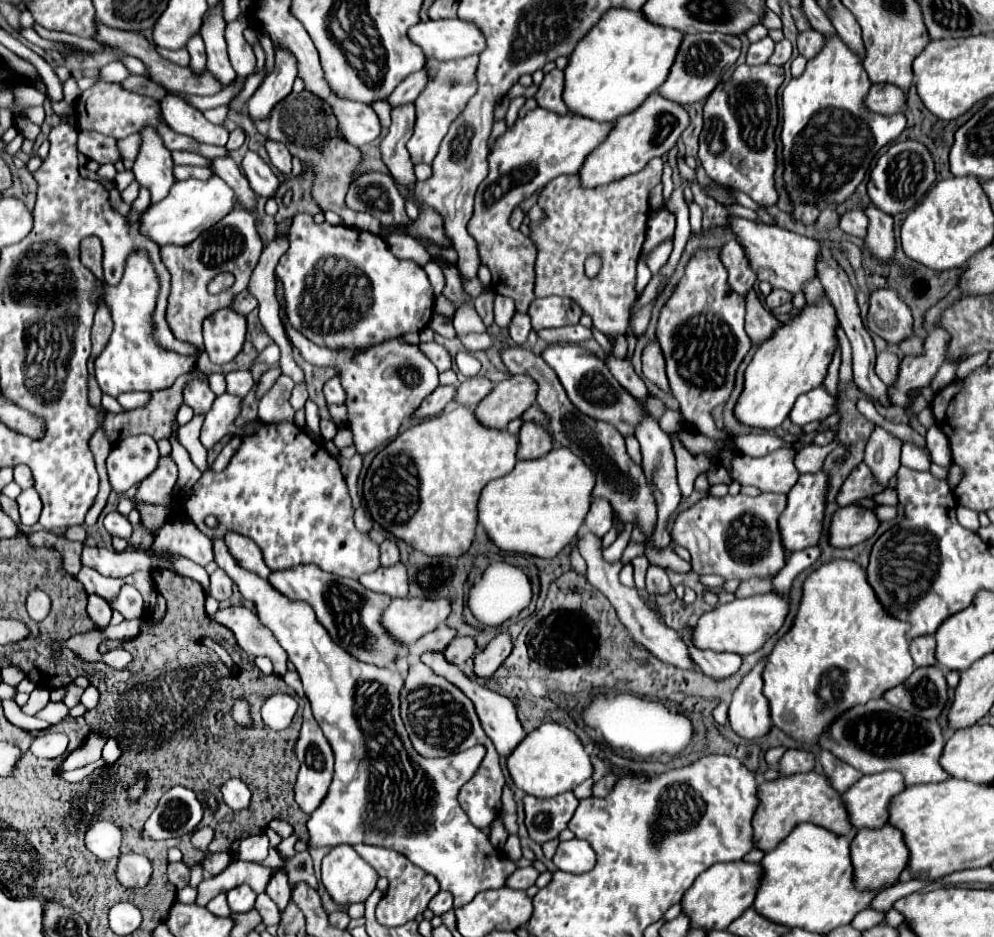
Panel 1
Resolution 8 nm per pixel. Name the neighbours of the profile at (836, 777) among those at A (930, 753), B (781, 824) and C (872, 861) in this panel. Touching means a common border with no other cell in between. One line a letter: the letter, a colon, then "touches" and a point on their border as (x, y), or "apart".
A: touches (843, 761)
B: touches (828, 782)
C: apart

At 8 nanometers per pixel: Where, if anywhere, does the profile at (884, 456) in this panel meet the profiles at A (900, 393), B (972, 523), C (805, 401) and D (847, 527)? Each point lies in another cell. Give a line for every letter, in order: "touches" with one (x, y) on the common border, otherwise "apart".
A: apart
B: apart
C: apart
D: apart

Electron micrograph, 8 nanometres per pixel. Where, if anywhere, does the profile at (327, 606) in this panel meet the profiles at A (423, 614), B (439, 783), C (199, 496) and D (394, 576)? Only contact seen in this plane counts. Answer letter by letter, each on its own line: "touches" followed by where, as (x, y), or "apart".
A: touches (385, 628)
B: touches (325, 627)
C: touches (319, 568)
D: touches (373, 590)

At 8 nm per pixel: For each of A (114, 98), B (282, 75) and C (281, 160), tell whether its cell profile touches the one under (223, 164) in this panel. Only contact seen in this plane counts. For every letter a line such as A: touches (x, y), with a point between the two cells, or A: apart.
A: touches (219, 156)
B: apart
C: apart

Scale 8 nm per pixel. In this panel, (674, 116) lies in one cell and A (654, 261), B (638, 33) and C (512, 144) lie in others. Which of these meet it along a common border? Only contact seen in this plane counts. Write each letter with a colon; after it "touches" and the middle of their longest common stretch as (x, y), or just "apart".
A: apart
B: touches (635, 109)
C: touches (594, 148)

